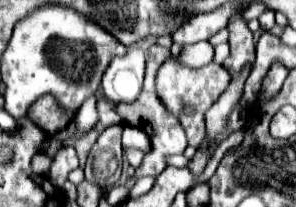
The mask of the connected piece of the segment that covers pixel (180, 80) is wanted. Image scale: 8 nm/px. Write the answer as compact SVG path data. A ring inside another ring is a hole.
M171 56L161 64L161 68L157 72L157 94L161 96L163 104L185 126L185 132L187 132L187 138L189 138L191 146L197 148L201 144L203 134L205 134L205 112L219 100L219 96L225 92L227 84L229 84L229 74L217 62L209 62L203 68L189 68L185 64L181 64L177 60L177 56ZM181 106L183 108L193 108L195 112L193 114L185 114L185 112L181 112Z

